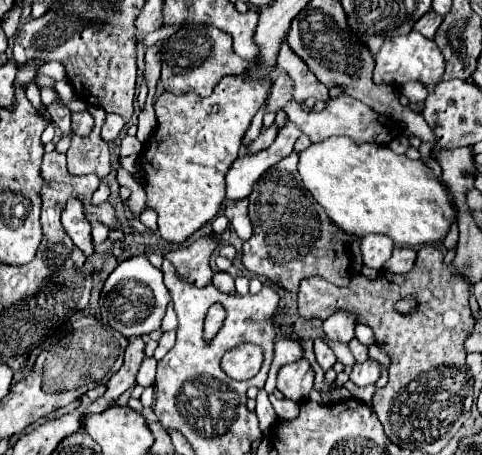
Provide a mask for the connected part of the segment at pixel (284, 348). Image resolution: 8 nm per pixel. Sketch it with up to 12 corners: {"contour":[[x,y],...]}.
{"contour":[[280,339],[274,345],[274,361],[264,389],[276,387],[282,365],[302,359],[302,343]]}

